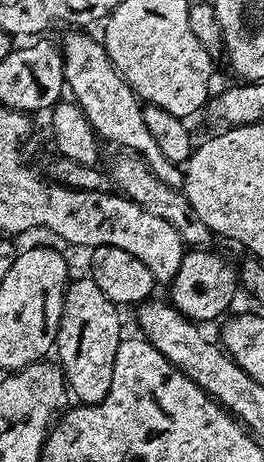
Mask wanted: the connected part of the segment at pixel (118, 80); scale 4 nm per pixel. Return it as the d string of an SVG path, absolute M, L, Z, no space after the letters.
M70 29L67 35L60 39L60 50L64 61L64 77L66 87L72 94L73 102L80 105L80 109L94 126L99 140L115 143L127 152L139 155L150 167L160 181L169 187L181 188L184 183L184 171L179 164L168 161L164 153L156 145L156 141L148 133L144 125L143 104L132 88L124 81L124 77L116 70L113 61L108 57L105 46L98 43L92 36L86 35L85 30Z

